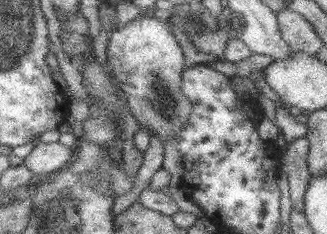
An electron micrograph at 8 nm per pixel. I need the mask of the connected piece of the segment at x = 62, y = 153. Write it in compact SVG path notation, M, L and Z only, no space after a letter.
M60 142L40 143L24 160L27 168L35 174L50 174L62 171L70 165L77 152Z

